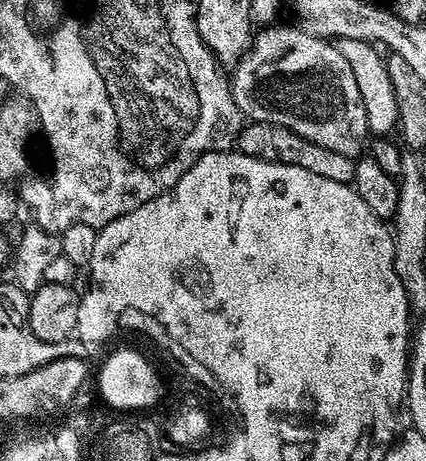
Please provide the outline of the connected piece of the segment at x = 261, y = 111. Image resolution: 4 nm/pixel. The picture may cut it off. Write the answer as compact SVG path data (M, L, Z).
M294 24L270 26L253 35L250 50L233 67L232 77L238 86L230 86L230 91L243 119L283 126L324 148L332 148L332 152L340 152L340 156L357 159L361 150L367 149L370 129L364 100L360 100L360 88L356 88L356 76L352 76L352 68L348 68L348 60L340 56L333 41L312 36Z

